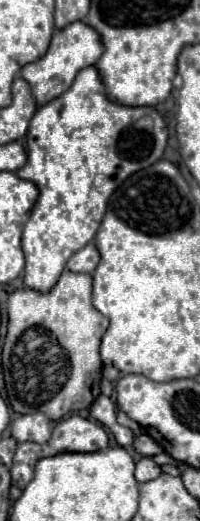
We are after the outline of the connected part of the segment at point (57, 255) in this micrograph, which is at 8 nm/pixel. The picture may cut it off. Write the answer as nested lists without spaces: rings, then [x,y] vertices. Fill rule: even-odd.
[[[94,65],[78,71],[74,83],[66,93],[38,107],[28,127],[28,141],[26,141],[28,163],[16,171],[18,177],[36,183],[40,191],[40,197],[22,233],[22,251],[26,257],[26,269],[24,269],[26,287],[36,289],[40,293],[52,289],[52,285],[64,271],[66,261],[96,237],[96,231],[106,213],[106,203],[114,193],[114,189],[122,185],[134,171],[154,165],[162,157],[166,141],[168,141],[168,127],[162,115],[154,107],[128,107],[110,101],[106,95],[106,87],[100,79],[100,73]]]

